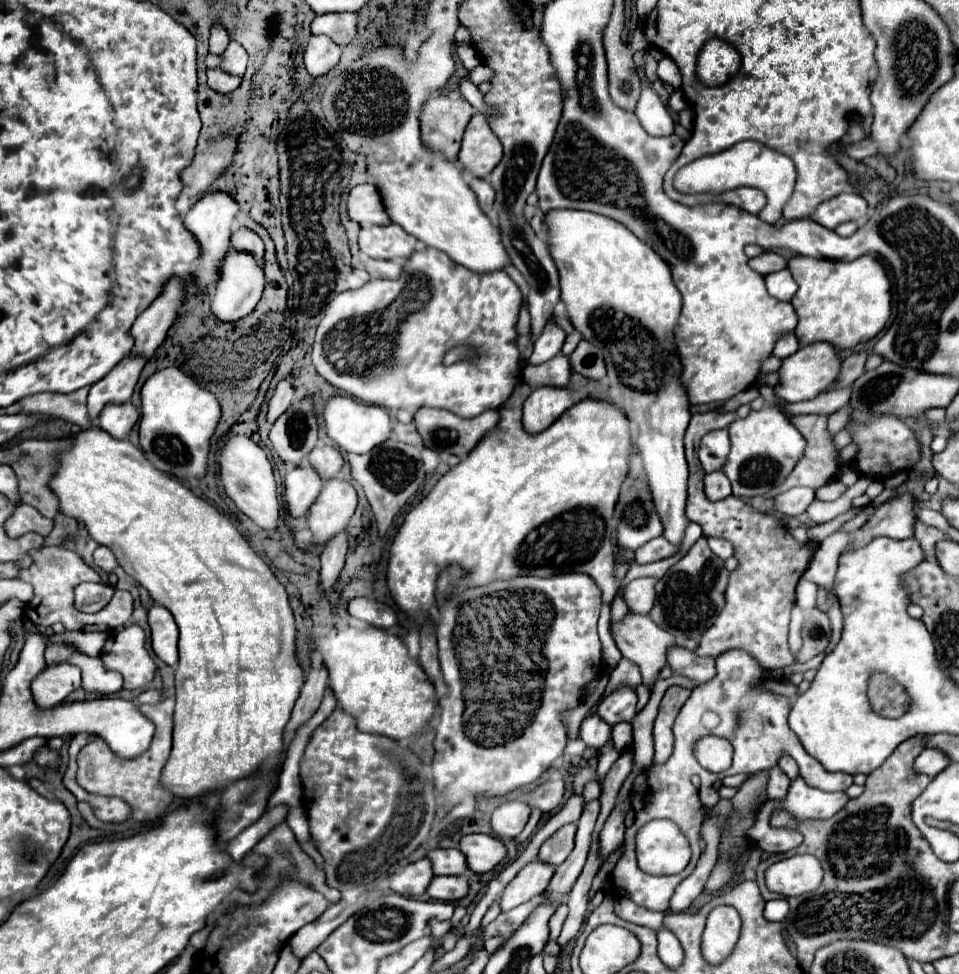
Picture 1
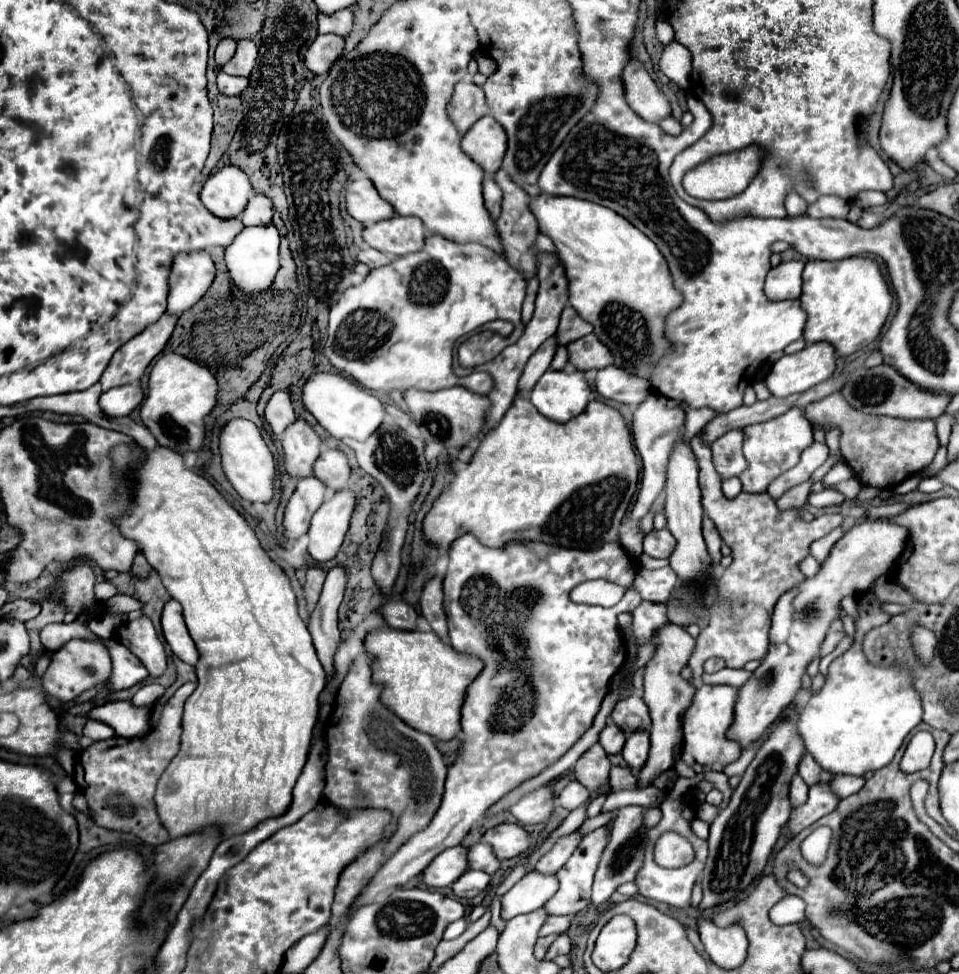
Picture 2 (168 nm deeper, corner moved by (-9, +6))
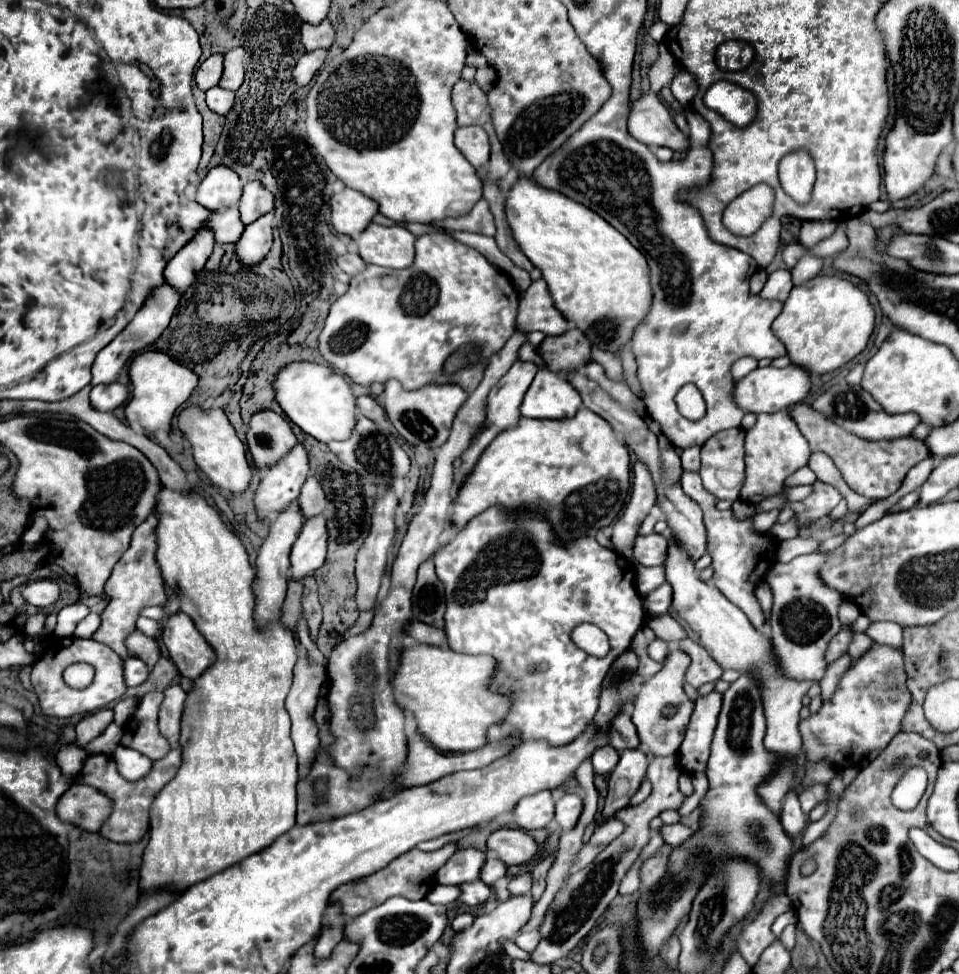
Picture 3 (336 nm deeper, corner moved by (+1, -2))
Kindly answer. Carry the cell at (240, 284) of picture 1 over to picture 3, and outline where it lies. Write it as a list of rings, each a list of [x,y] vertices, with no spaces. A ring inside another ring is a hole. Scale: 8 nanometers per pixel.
[[[267,213],[245,227],[243,237],[237,243],[237,255],[243,265],[255,265],[267,255],[273,243],[271,233],[273,233],[273,213]]]

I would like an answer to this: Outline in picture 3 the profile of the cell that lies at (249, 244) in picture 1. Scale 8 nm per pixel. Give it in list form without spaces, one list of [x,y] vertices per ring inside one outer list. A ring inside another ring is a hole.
[[[251,181],[243,187],[239,211],[241,211],[241,219],[245,225],[249,225],[255,219],[259,219],[261,215],[273,211],[273,207],[275,207],[273,193],[269,189],[265,189],[259,181]]]

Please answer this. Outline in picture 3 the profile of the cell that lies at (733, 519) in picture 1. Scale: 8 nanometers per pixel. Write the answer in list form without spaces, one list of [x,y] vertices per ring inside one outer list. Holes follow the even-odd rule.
[[[683,473],[681,475],[681,485],[683,485],[683,491],[687,491],[687,495],[691,499],[695,499],[701,509],[703,509],[703,523],[705,523],[705,529],[707,529],[707,553],[711,555],[713,559],[713,585],[735,605],[739,605],[745,615],[749,617],[749,621],[753,623],[755,629],[763,629],[763,611],[757,603],[757,597],[755,597],[755,587],[759,583],[759,579],[765,577],[767,573],[767,567],[771,567],[771,563],[775,563],[775,549],[777,549],[777,541],[773,537],[769,537],[767,533],[757,533],[753,531],[751,527],[751,519],[745,519],[745,521],[737,521],[733,519],[733,513],[731,511],[719,511],[715,509],[715,503],[717,499],[707,493],[701,485],[701,479],[699,479],[699,473]]]

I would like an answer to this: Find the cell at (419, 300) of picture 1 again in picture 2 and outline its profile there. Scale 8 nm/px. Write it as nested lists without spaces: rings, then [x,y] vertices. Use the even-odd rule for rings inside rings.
[[[433,235],[433,237],[429,237],[429,239],[425,241],[425,247],[423,247],[421,251],[409,253],[409,255],[399,257],[397,261],[393,261],[393,263],[389,263],[389,265],[385,265],[385,267],[373,269],[361,285],[349,287],[349,289],[341,295],[341,299],[331,307],[331,315],[329,315],[329,337],[327,337],[327,343],[325,343],[323,353],[325,353],[325,357],[331,361],[331,365],[333,365],[335,369],[339,369],[341,373],[353,377],[359,385],[363,385],[363,387],[367,387],[367,389],[371,389],[371,391],[385,391],[385,393],[391,393],[391,391],[401,391],[401,393],[405,393],[407,389],[439,391],[439,389],[449,389],[449,387],[461,385],[461,387],[465,387],[465,389],[469,389],[469,391],[473,391],[473,393],[489,395],[489,391],[493,389],[493,377],[491,377],[489,373],[485,373],[485,371],[473,371],[473,373],[469,373],[467,377],[457,377],[457,375],[453,373],[453,363],[451,363],[453,345],[455,345],[455,341],[457,341],[461,335],[473,331],[475,327],[479,327],[479,325],[483,325],[483,323],[487,323],[487,321],[495,321],[495,319],[503,319],[503,321],[511,321],[511,323],[513,323],[513,327],[515,327],[515,329],[513,329],[513,343],[515,343],[515,341],[523,335],[521,303],[523,303],[523,299],[525,299],[525,289],[527,289],[527,281],[523,279],[523,275],[521,275],[517,269],[513,269],[513,267],[505,261],[505,257],[501,257],[501,255],[497,255],[497,253],[489,251],[487,247],[477,245],[477,243],[457,245],[457,243],[453,243],[453,241],[449,241],[449,239],[445,239],[445,237],[441,237],[441,235]]]

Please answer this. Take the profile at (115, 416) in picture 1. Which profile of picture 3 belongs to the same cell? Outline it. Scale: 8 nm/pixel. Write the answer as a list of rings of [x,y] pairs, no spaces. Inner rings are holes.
[[[113,381],[109,385],[95,385],[91,389],[91,405],[99,411],[113,411],[127,399],[129,391],[125,385]]]

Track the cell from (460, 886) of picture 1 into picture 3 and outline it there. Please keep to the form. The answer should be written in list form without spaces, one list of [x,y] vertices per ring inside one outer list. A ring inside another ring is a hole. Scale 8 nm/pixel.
[[[479,879],[475,883],[463,883],[459,899],[465,905],[481,905],[481,903],[485,903],[489,899],[489,895],[491,895],[491,889]]]

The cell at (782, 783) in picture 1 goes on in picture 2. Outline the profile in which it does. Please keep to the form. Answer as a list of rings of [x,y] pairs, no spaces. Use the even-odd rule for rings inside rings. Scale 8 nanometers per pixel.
[[[795,775],[795,777],[793,777],[793,781],[791,781],[791,787],[789,787],[789,801],[791,801],[791,805],[793,805],[793,807],[797,807],[797,805],[805,803],[807,789],[809,789],[809,787],[805,785],[805,781],[803,781],[799,775]]]

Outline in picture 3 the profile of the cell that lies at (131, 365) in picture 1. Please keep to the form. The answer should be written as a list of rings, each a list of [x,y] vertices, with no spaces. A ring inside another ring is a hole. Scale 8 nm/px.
[[[163,283],[159,287],[155,287],[145,303],[141,305],[141,309],[135,313],[135,317],[129,321],[129,325],[107,345],[103,347],[103,351],[99,351],[99,355],[95,357],[95,363],[93,363],[93,379],[91,379],[91,385],[99,385],[99,383],[111,383],[117,379],[119,371],[123,369],[123,365],[131,359],[131,355],[139,353],[143,347],[147,347],[149,343],[153,343],[161,333],[163,329],[169,325],[173,313],[175,313],[175,307],[179,305],[179,291],[175,287],[171,287],[169,283]]]

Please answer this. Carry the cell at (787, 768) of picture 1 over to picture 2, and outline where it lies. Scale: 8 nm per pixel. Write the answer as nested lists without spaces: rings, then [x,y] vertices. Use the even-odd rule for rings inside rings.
[[[805,753],[797,765],[797,773],[805,779],[807,785],[813,785],[813,783],[819,783],[821,781],[821,773],[823,769],[817,765],[817,761],[811,757],[811,753]]]

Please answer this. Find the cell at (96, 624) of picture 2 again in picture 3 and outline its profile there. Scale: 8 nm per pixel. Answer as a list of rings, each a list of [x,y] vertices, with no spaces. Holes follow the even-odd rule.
[[[155,511],[143,521],[131,539],[129,549],[123,553],[123,557],[117,561],[107,585],[105,585],[105,595],[111,597],[109,605],[105,607],[101,615],[101,627],[93,635],[95,641],[101,641],[109,645],[119,657],[127,659],[127,645],[125,639],[135,631],[135,621],[141,613],[141,609],[151,607],[151,605],[165,605],[167,603],[167,593],[163,587],[163,577],[159,571],[159,565],[155,561],[155,551],[157,551],[157,537],[155,537],[155,527],[157,527],[157,515]]]

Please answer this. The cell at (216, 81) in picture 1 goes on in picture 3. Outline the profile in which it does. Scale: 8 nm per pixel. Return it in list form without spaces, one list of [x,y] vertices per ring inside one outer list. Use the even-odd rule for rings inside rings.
[[[213,87],[211,91],[207,91],[207,107],[217,115],[227,115],[229,109],[233,107],[233,101],[235,101],[233,91],[227,91],[221,87]]]

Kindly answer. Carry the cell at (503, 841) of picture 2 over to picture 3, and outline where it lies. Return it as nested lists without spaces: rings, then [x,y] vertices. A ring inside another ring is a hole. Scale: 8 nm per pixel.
[[[509,827],[495,831],[489,837],[487,847],[491,855],[495,853],[507,865],[527,863],[537,853],[537,843],[529,833],[525,833],[523,829],[509,829]]]

